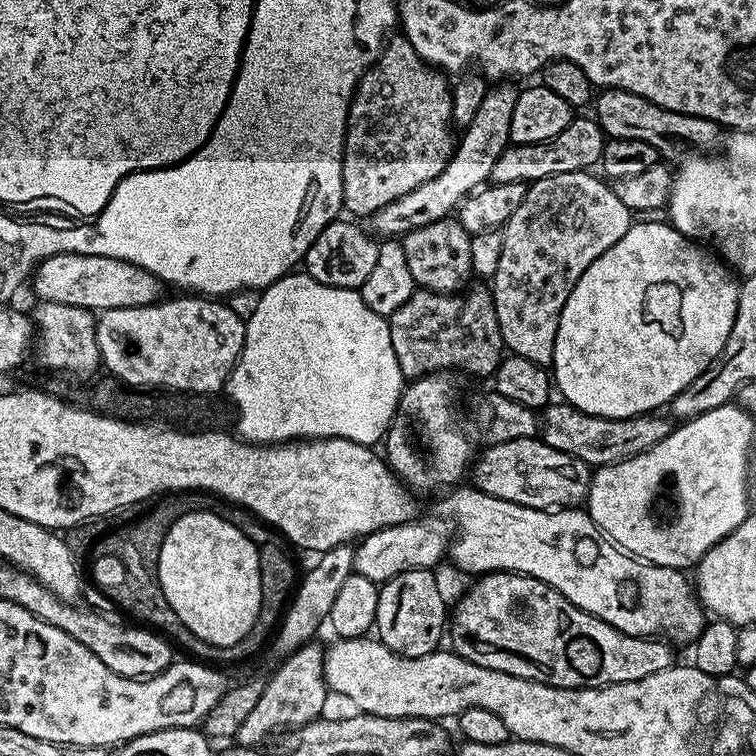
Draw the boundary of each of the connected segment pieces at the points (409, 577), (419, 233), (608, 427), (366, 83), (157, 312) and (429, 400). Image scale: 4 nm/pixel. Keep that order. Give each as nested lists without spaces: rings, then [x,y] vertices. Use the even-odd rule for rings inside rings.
[[[431,568],[422,570],[406,570],[406,574],[398,574],[398,578],[390,578],[379,585],[378,610],[376,611],[375,635],[380,643],[385,644],[394,654],[406,658],[422,658],[422,654],[430,654],[441,647],[440,639],[446,636],[446,621],[449,609],[444,609],[444,592],[436,581],[437,573]]]
[[[444,217],[426,226],[416,227],[404,237],[401,244],[409,263],[411,277],[417,287],[425,291],[453,293],[458,284],[471,275],[470,242],[472,237],[457,217]]]
[[[567,402],[549,403],[542,412],[542,438],[554,450],[562,450],[590,466],[617,464],[650,450],[670,431],[660,414],[645,414],[615,420],[591,416]]]
[[[403,34],[393,35],[391,39],[385,43],[384,51],[380,53],[380,57],[376,59],[375,64],[373,64],[372,67],[364,73],[364,77],[356,83],[356,93],[352,95],[352,102],[348,105],[348,129],[344,135],[344,157],[342,158],[343,211],[345,213],[353,212],[353,214],[348,213],[353,217],[364,216],[364,218],[371,218],[375,212],[382,210],[382,206],[390,206],[390,202],[402,198],[402,194],[410,194],[410,190],[418,190],[418,186],[422,186],[424,182],[430,182],[430,178],[438,178],[438,174],[442,174],[442,170],[446,170],[446,166],[449,160],[451,160],[454,151],[452,123],[452,89],[450,87],[449,77],[445,75],[441,69],[434,68],[432,65],[426,63],[426,61],[416,53],[414,46],[410,46],[410,42]]]
[[[180,294],[177,300],[161,298],[155,304],[111,308],[96,316],[96,337],[103,367],[129,386],[175,388],[178,392],[213,394],[225,387],[240,351],[244,349],[245,317],[239,316],[228,302],[200,294]]]
[[[445,370],[415,377],[401,392],[392,424],[382,441],[388,467],[416,494],[459,485],[474,456],[467,438],[456,429],[456,399],[460,388],[452,376],[455,375]]]

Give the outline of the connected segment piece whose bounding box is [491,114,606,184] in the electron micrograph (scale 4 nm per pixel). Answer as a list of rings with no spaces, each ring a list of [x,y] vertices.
[[[580,114],[572,119],[570,126],[562,130],[562,134],[554,134],[546,142],[533,144],[512,144],[505,148],[504,153],[498,158],[494,166],[491,179],[498,184],[506,182],[531,182],[541,180],[554,174],[570,174],[592,170],[599,165],[606,137],[600,128],[600,121],[588,114]]]

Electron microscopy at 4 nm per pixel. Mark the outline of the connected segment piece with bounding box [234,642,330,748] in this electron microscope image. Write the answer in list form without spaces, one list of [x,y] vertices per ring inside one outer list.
[[[309,642],[283,659],[281,664],[284,665],[268,676],[268,685],[266,690],[262,690],[262,698],[258,698],[254,710],[236,731],[234,740],[237,745],[246,748],[263,745],[263,740],[271,732],[301,728],[306,722],[319,720],[325,715],[324,703],[330,697],[330,689],[324,680],[324,653],[323,647]]]

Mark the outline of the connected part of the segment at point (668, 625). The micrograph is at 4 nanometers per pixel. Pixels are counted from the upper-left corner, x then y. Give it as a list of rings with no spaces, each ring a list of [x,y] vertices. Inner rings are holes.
[[[465,486],[457,487],[455,490],[449,491],[447,493],[448,496],[444,500],[444,512],[446,515],[449,516],[450,519],[453,520],[454,523],[456,523],[456,532],[454,528],[454,535],[451,537],[450,540],[450,560],[452,556],[452,560],[454,563],[457,564],[458,567],[461,568],[464,572],[476,572],[475,574],[483,574],[486,572],[521,572],[524,576],[533,576],[534,578],[538,578],[542,582],[546,582],[550,585],[551,588],[554,590],[558,590],[561,594],[565,596],[567,600],[570,602],[574,602],[574,606],[578,606],[582,610],[586,610],[589,614],[592,616],[598,617],[600,620],[605,620],[606,623],[608,623],[610,626],[614,626],[617,628],[619,632],[625,632],[628,636],[646,636],[649,638],[663,638],[665,641],[671,642],[673,645],[679,646],[679,644],[688,644],[691,645],[699,636],[701,636],[702,633],[704,633],[704,626],[706,623],[706,612],[705,609],[702,607],[700,601],[697,599],[697,593],[694,591],[693,585],[690,583],[689,577],[688,580],[683,571],[679,568],[667,568],[666,566],[658,566],[657,564],[647,564],[644,560],[637,560],[634,556],[629,556],[627,552],[624,551],[622,548],[616,547],[615,544],[612,543],[611,540],[608,539],[607,536],[604,535],[603,532],[600,531],[600,527],[597,526],[597,524],[592,521],[590,517],[588,517],[587,511],[581,510],[579,507],[574,508],[558,508],[555,510],[549,510],[547,508],[531,508],[530,506],[518,506],[514,502],[506,502],[502,498],[494,498],[490,494],[486,494],[485,492],[480,491],[479,488],[475,486],[467,486],[468,488],[464,488]]]

